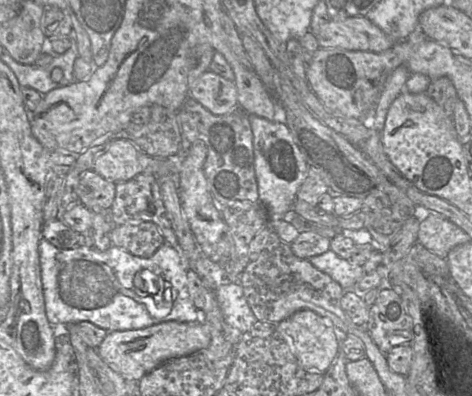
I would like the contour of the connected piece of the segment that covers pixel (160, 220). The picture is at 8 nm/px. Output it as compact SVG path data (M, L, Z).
M141 173L134 178L116 183L116 193L110 208L113 226L128 222L153 222L166 243L177 246L178 240L167 218L158 184L152 173Z

